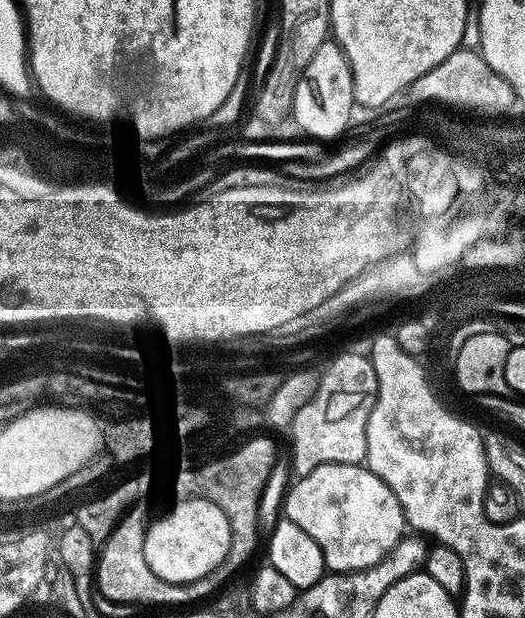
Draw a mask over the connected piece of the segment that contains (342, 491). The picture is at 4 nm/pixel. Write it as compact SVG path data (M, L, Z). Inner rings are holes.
M326 462L301 476L286 498L285 517L320 544L331 571L366 570L390 554L407 533L406 517L396 496L365 465Z

